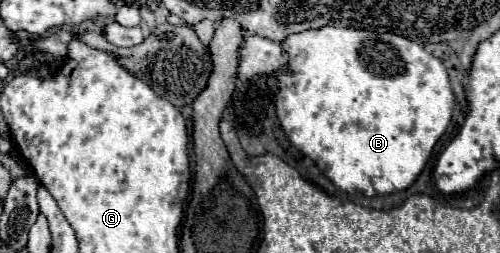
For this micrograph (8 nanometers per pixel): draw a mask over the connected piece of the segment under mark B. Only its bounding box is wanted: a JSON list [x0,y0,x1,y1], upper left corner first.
[277,26,455,196]

